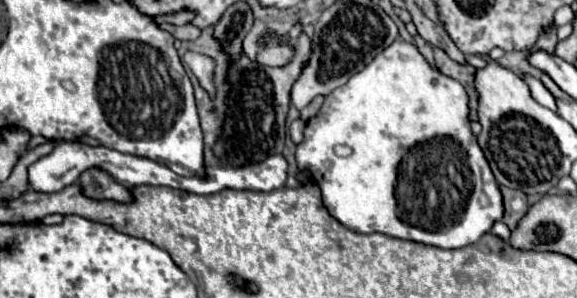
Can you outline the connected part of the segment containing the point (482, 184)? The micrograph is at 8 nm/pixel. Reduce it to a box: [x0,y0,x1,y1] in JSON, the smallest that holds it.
[295,39,503,249]

